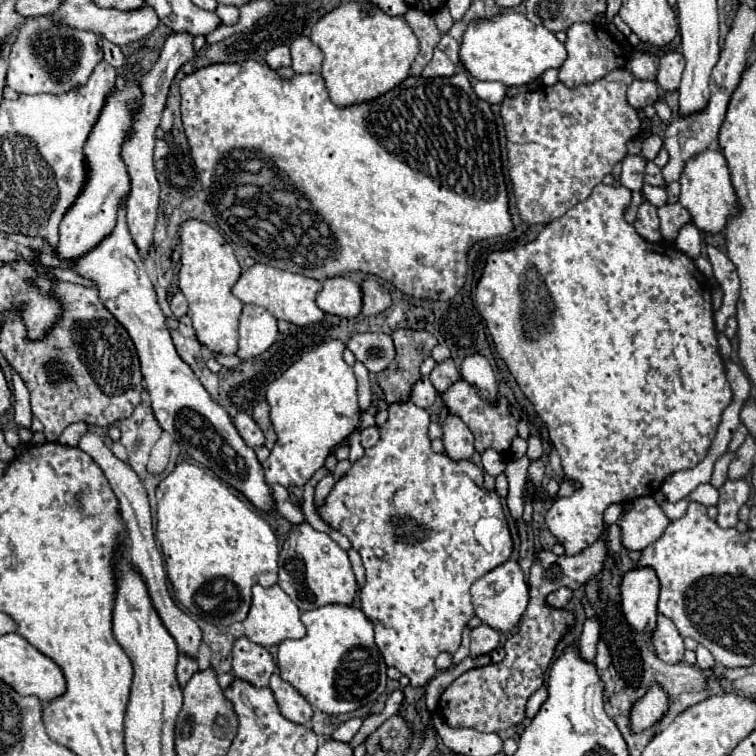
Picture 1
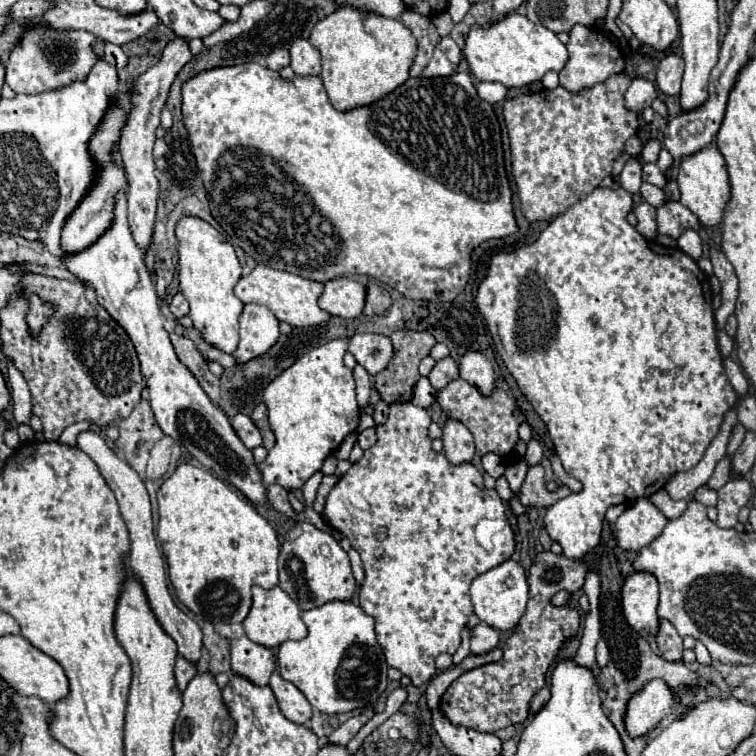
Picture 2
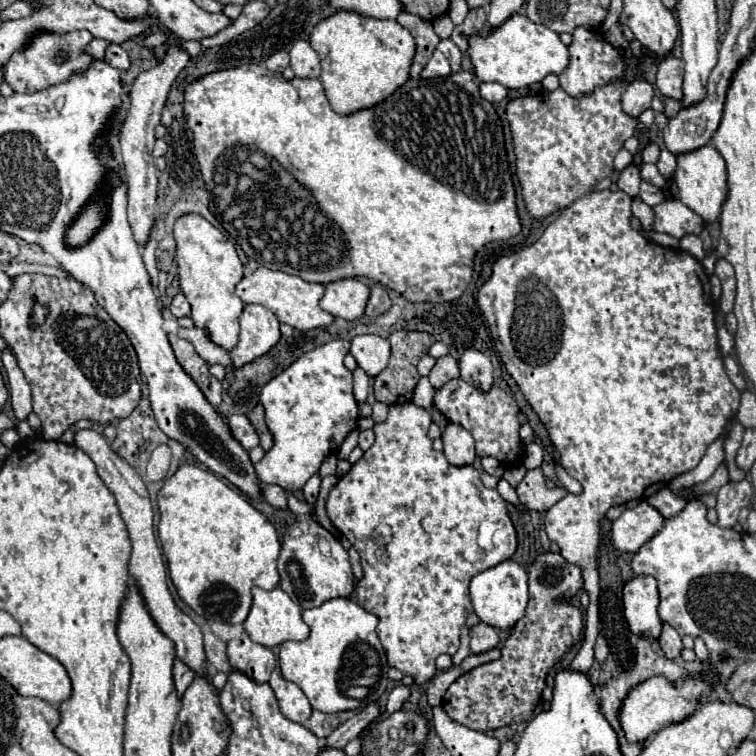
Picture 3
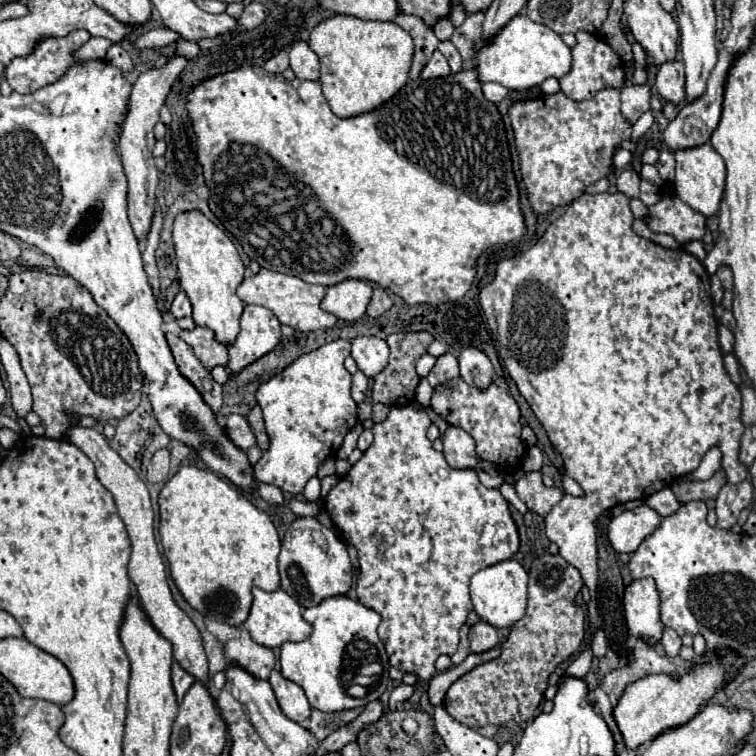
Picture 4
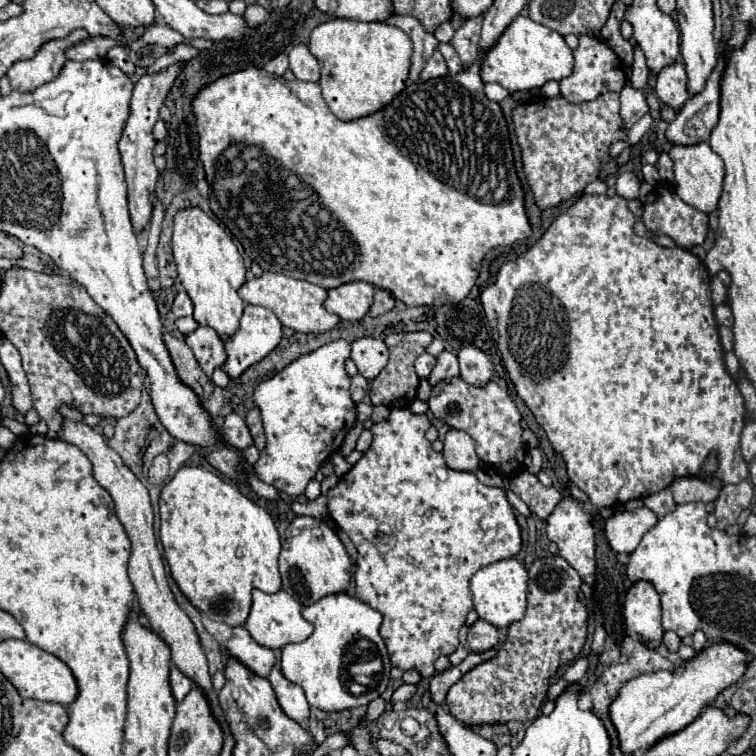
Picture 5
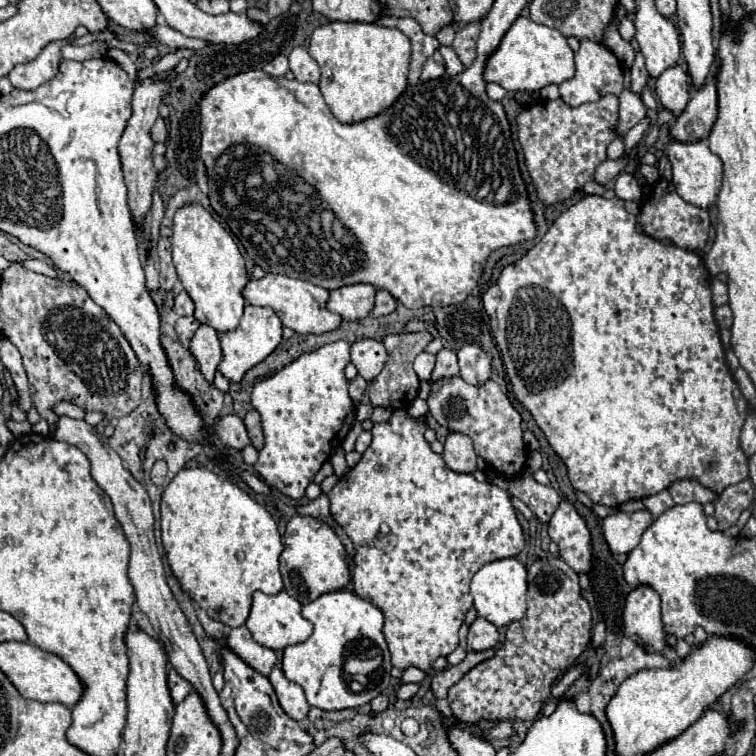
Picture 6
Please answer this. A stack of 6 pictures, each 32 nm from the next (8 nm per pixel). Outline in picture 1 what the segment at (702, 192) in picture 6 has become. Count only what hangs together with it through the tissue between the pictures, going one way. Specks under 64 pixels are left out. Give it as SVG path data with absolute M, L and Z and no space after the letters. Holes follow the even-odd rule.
M704 150L692 160L686 162L686 168L680 176L680 204L686 208L692 216L692 222L696 224L698 230L710 232L710 234L720 234L726 228L726 222L730 216L736 216L740 212L736 192L730 180L730 170L726 166L726 158L720 152Z

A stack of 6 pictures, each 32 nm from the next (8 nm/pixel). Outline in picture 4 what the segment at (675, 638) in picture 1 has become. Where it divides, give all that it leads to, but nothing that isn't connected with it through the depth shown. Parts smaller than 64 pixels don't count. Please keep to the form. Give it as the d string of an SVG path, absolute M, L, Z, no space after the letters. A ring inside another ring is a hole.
M664 628L660 644L664 646L666 656L678 656L678 652L682 648L682 640L680 640L680 636L676 632L672 632L672 628Z

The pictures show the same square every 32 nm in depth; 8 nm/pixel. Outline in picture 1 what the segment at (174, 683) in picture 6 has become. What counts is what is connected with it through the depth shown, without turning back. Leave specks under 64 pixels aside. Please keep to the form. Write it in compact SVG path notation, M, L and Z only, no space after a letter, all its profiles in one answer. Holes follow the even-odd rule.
M180 654L180 656L178 656L176 676L178 676L180 686L184 686L196 670L198 670L198 662L196 662L196 658L190 658L190 656L184 656L184 654Z

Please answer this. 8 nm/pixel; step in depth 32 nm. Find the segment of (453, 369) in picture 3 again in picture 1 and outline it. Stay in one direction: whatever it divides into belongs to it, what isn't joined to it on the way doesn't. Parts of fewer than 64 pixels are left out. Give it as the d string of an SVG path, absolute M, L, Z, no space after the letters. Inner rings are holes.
M444 360L444 362L436 364L436 368L430 374L430 382L434 384L434 388L438 392L446 392L458 378L460 378L460 374L452 360Z

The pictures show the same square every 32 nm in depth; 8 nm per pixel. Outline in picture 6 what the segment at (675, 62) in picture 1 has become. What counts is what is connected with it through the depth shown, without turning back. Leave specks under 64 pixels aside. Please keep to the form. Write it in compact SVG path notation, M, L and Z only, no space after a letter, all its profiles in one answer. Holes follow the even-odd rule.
M676 64L672 68L666 68L656 80L658 100L664 108L672 110L674 116L680 116L682 110L686 108L688 98L690 98L688 90L690 90L688 74L680 64Z

